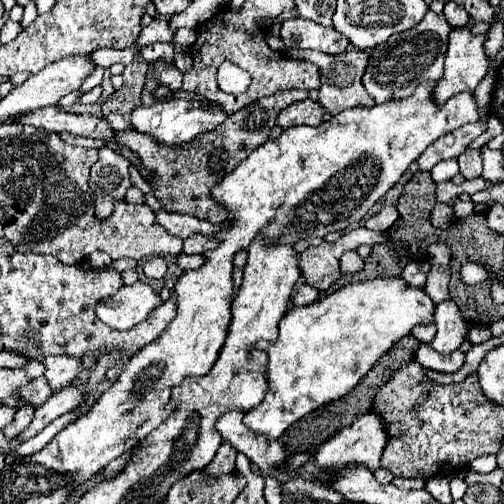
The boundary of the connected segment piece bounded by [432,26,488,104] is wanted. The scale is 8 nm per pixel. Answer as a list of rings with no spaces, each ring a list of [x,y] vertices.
[[[468,26],[454,28],[450,32],[444,74],[432,90],[436,104],[446,104],[452,96],[460,92],[472,92],[488,70],[488,58],[484,54],[482,42],[486,36],[470,34]]]

